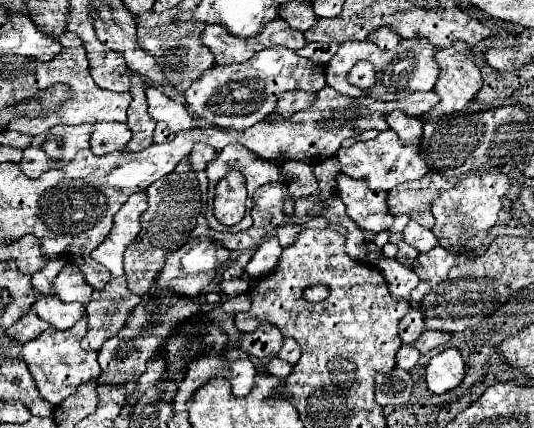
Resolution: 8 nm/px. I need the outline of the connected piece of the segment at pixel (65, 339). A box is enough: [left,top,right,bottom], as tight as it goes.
[21,320,101,406]

